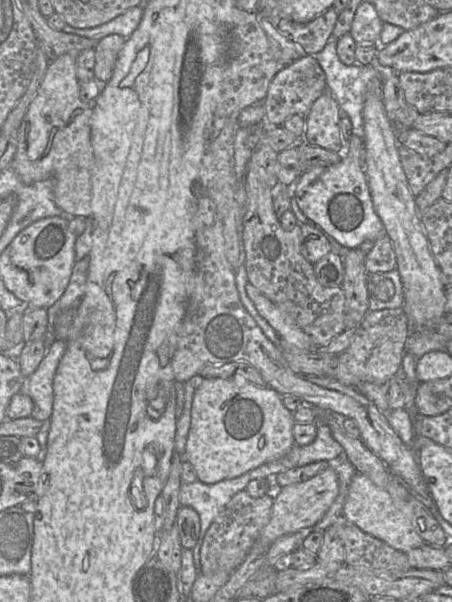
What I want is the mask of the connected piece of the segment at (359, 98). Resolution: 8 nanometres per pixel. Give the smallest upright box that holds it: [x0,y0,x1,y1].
[313,34,391,139]

